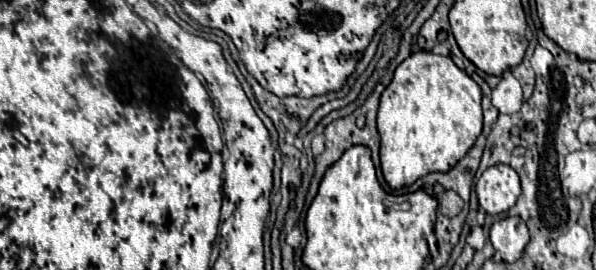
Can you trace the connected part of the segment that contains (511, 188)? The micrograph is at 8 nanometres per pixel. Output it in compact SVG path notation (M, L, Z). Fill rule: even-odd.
M495 164L487 168L475 184L479 206L487 214L503 214L515 206L521 184L517 172L507 164Z

